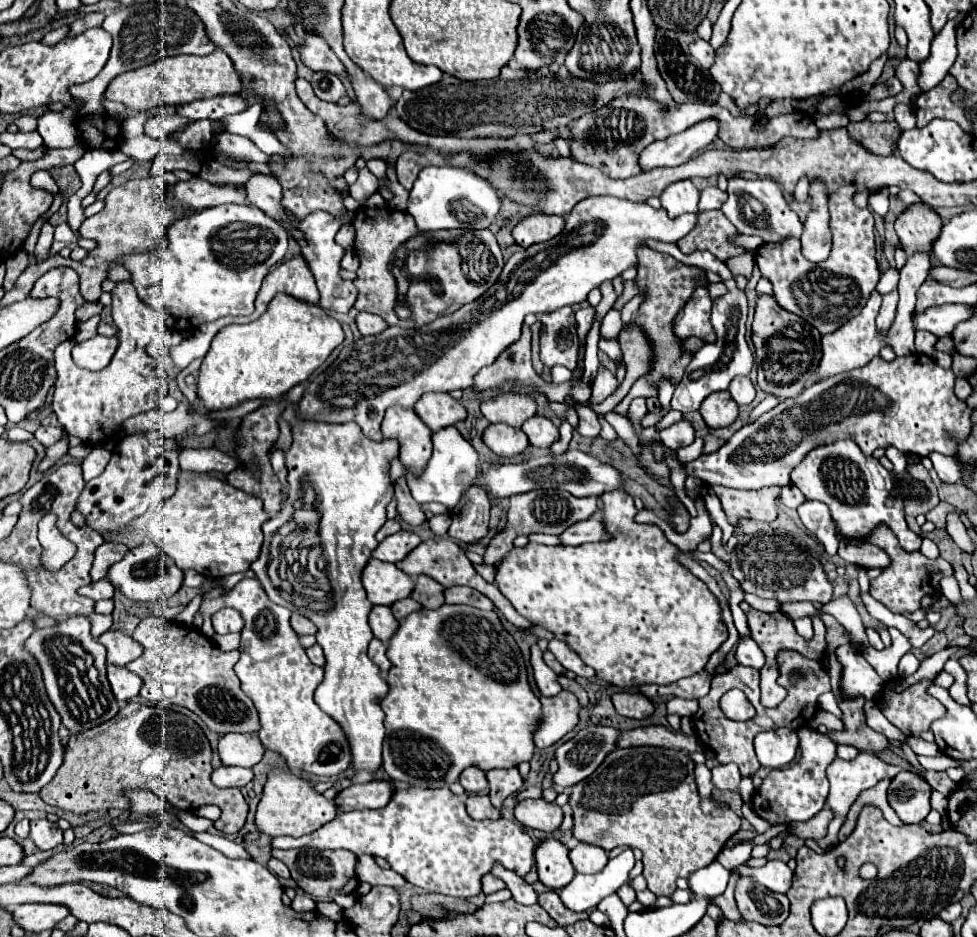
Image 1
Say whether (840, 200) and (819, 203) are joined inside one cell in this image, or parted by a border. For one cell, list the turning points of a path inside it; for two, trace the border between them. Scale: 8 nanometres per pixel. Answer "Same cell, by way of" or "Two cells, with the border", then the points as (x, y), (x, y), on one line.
Two cells, with the border (800, 239), (801, 251), (805, 259), (818, 263), (829, 257), (832, 249), (832, 233), (829, 227), (828, 195)

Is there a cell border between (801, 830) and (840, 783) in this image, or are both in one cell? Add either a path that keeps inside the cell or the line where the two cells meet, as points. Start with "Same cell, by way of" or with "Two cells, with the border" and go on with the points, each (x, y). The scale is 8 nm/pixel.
Two cells, with the border (815, 840), (822, 839), (827, 835), (829, 823), (834, 817), (831, 808), (826, 806)

